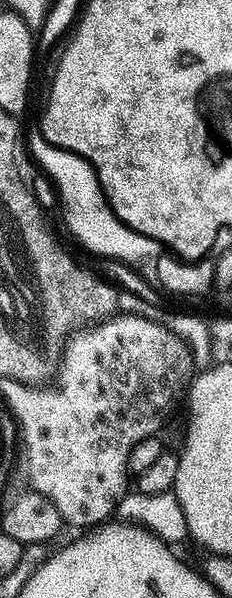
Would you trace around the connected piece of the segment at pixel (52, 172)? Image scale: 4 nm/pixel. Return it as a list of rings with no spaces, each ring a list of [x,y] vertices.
[[[32,128],[29,134],[27,131],[26,147],[35,165],[51,179],[58,195],[59,209],[64,209],[64,222],[68,225],[69,232],[90,253],[98,254],[101,259],[120,261],[146,281],[158,283],[158,260],[166,253],[165,247],[161,246],[158,240],[130,228],[112,211],[92,165],[82,156],[47,142],[43,132],[38,128]]]

